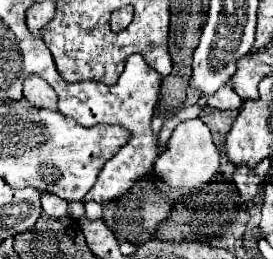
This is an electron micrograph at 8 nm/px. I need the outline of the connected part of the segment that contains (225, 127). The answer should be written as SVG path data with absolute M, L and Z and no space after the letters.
M212 110L212 112L202 112L200 114L204 124L212 130L212 136L214 136L214 144L216 146L222 146L224 140L226 140L226 134L230 132L238 112L230 112L230 110Z

